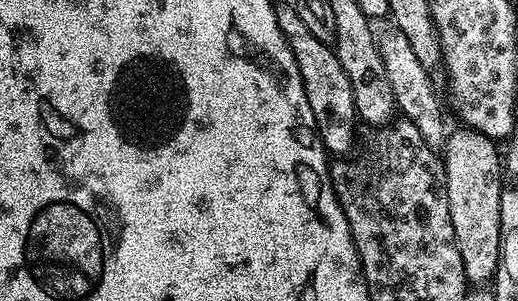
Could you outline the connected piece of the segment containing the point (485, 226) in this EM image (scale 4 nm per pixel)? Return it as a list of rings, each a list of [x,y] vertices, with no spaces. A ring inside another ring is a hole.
[[[459,128],[447,135],[446,141],[442,147],[442,161],[444,163],[444,179],[446,180],[446,192],[448,193],[448,203],[450,204],[450,220],[454,224],[454,236],[456,237],[456,247],[462,256],[462,268],[464,269],[464,277],[472,284],[488,284],[496,277],[496,270],[500,267],[500,192],[502,189],[502,154],[496,151],[497,143],[491,138],[487,138],[484,134],[479,134],[471,128]]]

